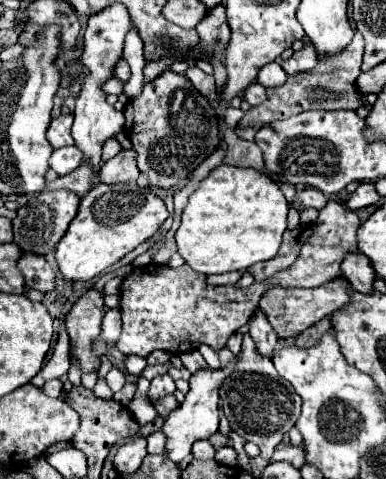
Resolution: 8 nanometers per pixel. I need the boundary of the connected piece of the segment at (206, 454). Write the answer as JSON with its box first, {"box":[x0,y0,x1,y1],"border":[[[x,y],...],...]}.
{"box":[193,441,215,459],"border":[[[199,441],[193,445],[193,457],[195,459],[213,459],[215,457],[215,449],[209,441]]]}

